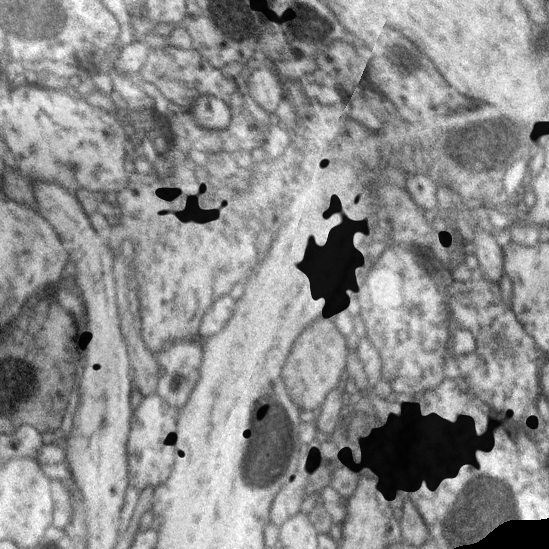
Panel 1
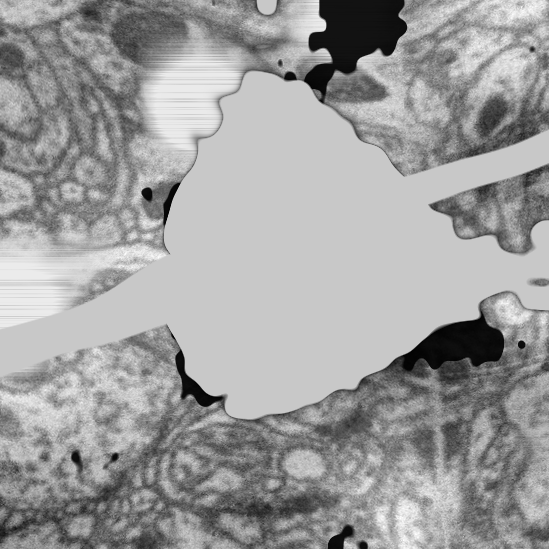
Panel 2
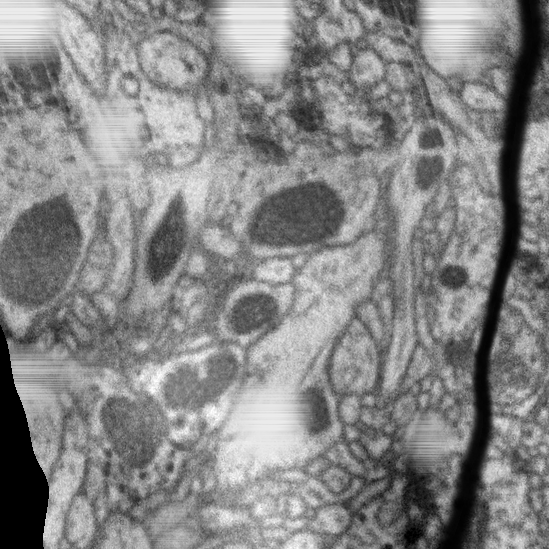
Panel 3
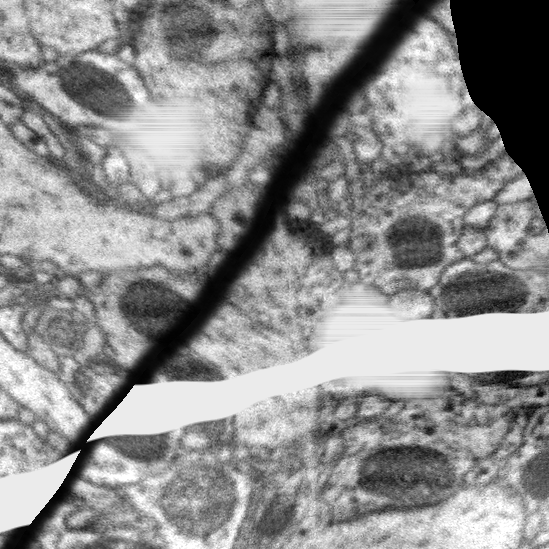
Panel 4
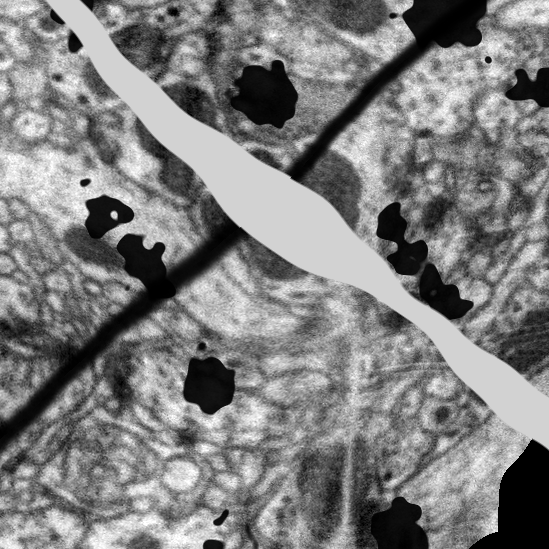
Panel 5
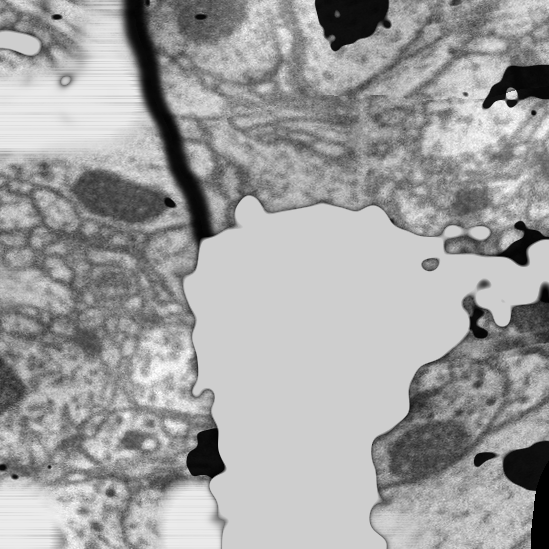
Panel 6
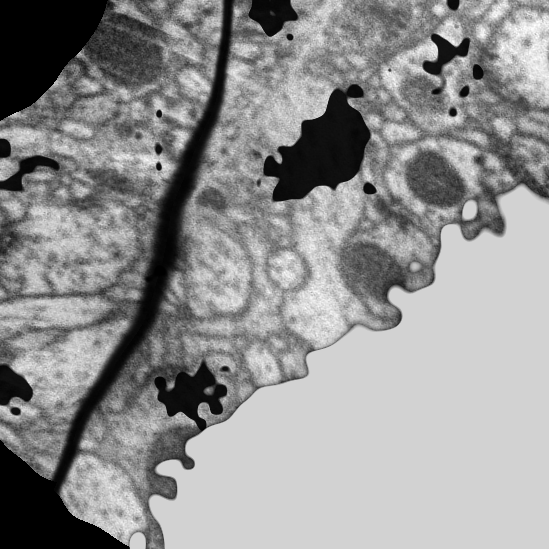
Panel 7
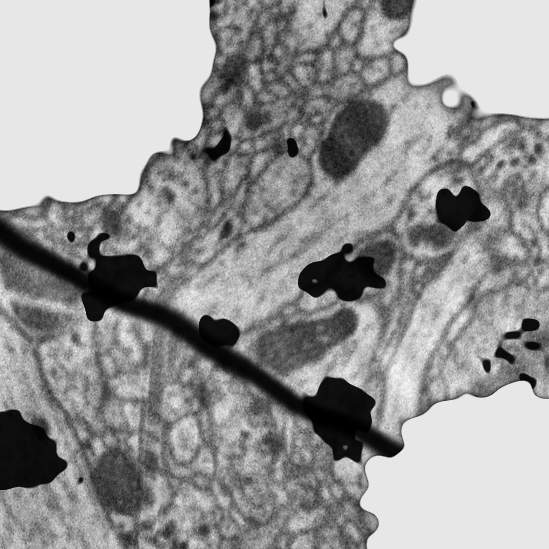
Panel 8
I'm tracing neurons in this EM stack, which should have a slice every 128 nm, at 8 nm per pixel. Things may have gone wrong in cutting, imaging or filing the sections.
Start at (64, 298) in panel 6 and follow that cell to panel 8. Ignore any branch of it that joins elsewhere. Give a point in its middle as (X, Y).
(314, 4)

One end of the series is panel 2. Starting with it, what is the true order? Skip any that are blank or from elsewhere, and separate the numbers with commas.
2, 3, 5, 8, 1, 6, 7, 4

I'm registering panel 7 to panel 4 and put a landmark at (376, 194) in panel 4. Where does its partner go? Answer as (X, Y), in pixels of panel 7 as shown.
(157, 191)

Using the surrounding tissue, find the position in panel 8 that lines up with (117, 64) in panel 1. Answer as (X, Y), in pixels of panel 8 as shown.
(302, 533)

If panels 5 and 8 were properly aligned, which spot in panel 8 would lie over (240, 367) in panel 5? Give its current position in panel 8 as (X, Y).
(165, 286)

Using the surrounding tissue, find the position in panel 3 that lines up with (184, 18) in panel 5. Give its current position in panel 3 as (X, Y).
(89, 387)

